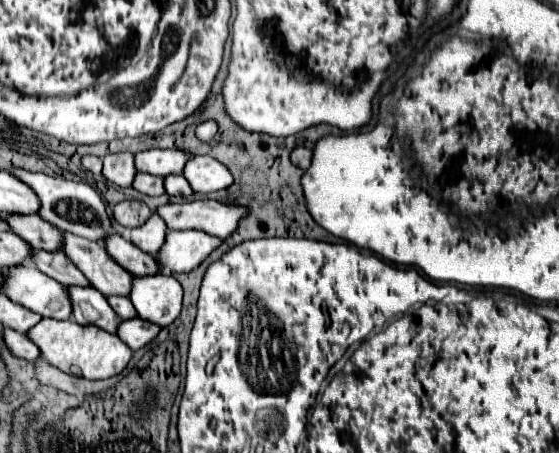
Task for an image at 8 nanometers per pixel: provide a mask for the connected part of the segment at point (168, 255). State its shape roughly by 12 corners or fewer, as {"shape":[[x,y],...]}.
{"shape":[[167,231],[163,271],[189,273],[219,245],[203,231]]}

